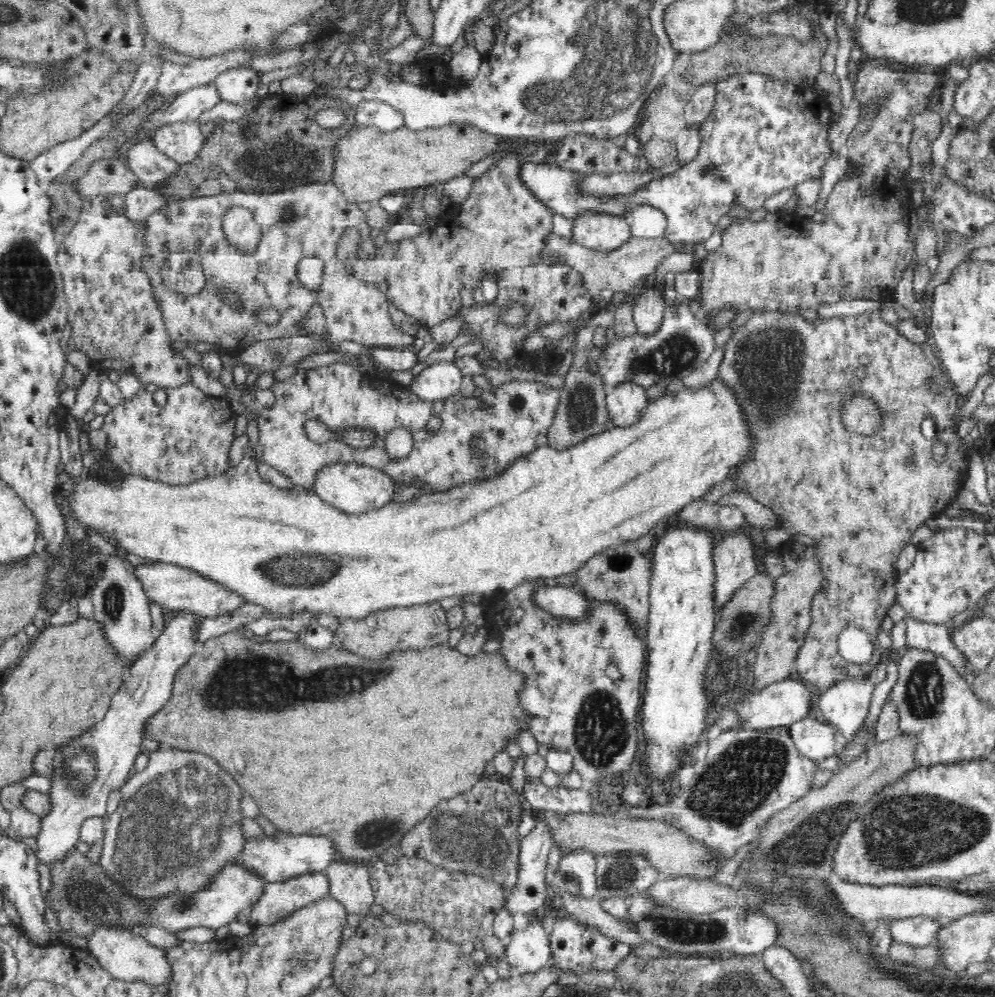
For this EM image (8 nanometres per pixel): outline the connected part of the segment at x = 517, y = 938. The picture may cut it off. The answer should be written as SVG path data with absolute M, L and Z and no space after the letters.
M532 920L526 928L514 929L506 945L506 961L520 973L533 973L552 960L550 935L538 921Z

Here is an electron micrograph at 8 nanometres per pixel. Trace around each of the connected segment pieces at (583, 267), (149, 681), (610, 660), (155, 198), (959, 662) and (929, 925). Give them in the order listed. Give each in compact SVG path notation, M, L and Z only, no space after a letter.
M553 233L548 238L548 247L558 252L563 262L574 268L582 276L585 288L594 299L597 299L600 291L604 289L610 289L616 292L616 295L619 295L637 286L641 278L655 274L664 258L668 258L670 254L674 254L685 246L673 243L666 236L647 239L632 236L620 250L599 253L588 250L575 241L569 242L569 240Z
M179 610L174 618L170 618L164 625L162 632L156 633L150 648L147 648L133 664L130 670L130 678L122 682L120 690L112 697L110 708L105 717L95 722L89 729L80 733L77 737L71 737L64 746L59 746L51 752L53 758L52 776L50 776L50 790L48 796L50 811L40 817L40 826L36 839L36 852L32 852L36 862L40 866L52 866L56 862L66 860L76 846L80 844L80 830L86 820L95 817L103 817L106 812L108 796L114 790L120 790L130 778L134 770L136 756L142 748L143 724L145 720L154 714L170 698L173 687L173 676L179 666L182 666L201 645L198 639L198 630L202 624L202 615L191 610Z
M543 579L522 582L502 594L494 602L494 610L498 614L490 618L490 626L496 631L489 632L494 637L500 637L499 650L508 665L526 675L521 705L532 715L530 730L537 743L544 750L570 754L573 770L588 790L604 786L612 780L624 781L642 742L636 720L641 717L642 694L645 694L642 690L647 662L645 641L638 634L637 627L626 618L624 608L612 601L592 600L581 619L570 620L548 614L531 601L531 592L545 583Z
M136 179L135 185L123 196L123 214L134 226L142 226L146 219L159 208L166 205L170 198L162 196L156 190L146 188L142 181Z
M905 616L908 625L909 648L930 651L945 658L958 674L972 680L979 671L970 667L970 659L958 649L952 639L952 628L948 625L926 624Z
M915 916L894 920L890 924L890 933L894 943L925 947L937 944L940 930L944 930L947 925L942 923L942 919L936 919L936 917Z

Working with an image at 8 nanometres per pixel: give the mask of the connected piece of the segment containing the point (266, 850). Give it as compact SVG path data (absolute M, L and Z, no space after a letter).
M287 835L281 840L274 840L274 838L264 836L262 839L248 839L246 850L244 850L244 854L242 854L241 858L238 858L236 863L250 867L250 869L262 875L269 884L282 883L300 875L324 872L334 862L336 851L336 841L330 835Z

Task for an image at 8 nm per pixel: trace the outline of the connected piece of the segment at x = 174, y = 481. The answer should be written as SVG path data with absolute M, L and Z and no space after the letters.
M152 381L141 385L136 394L128 400L122 399L118 406L112 406L106 414L102 432L106 434L107 456L112 461L113 468L131 474L140 474L154 482L166 482L169 485L186 485L201 481L204 478L214 477L227 472L230 468L229 451L235 439L233 435L236 414L230 414L231 408L212 408L218 398L210 398L206 393L196 387L192 381L182 383L177 387L166 388L167 402L159 406L155 402L154 393L158 389Z

